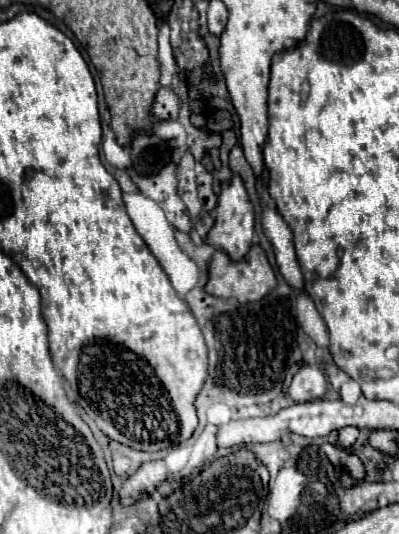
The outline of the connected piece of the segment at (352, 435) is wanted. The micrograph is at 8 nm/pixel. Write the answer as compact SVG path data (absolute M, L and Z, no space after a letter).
M342 427L338 431L338 445L342 449L350 449L354 445L354 441L356 441L356 435L358 435L356 427Z

